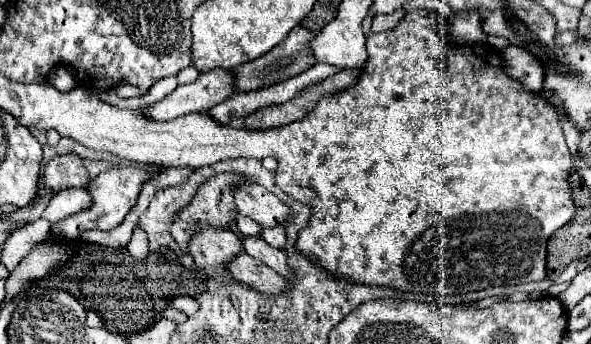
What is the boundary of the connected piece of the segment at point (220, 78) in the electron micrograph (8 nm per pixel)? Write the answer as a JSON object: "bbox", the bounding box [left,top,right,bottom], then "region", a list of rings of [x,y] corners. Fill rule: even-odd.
{"bbox":[141,68,233,120],"region":[[[213,68],[199,74],[195,82],[179,84],[165,100],[141,108],[151,120],[173,120],[191,112],[207,112],[215,104],[233,96],[233,76],[229,70]]]}

